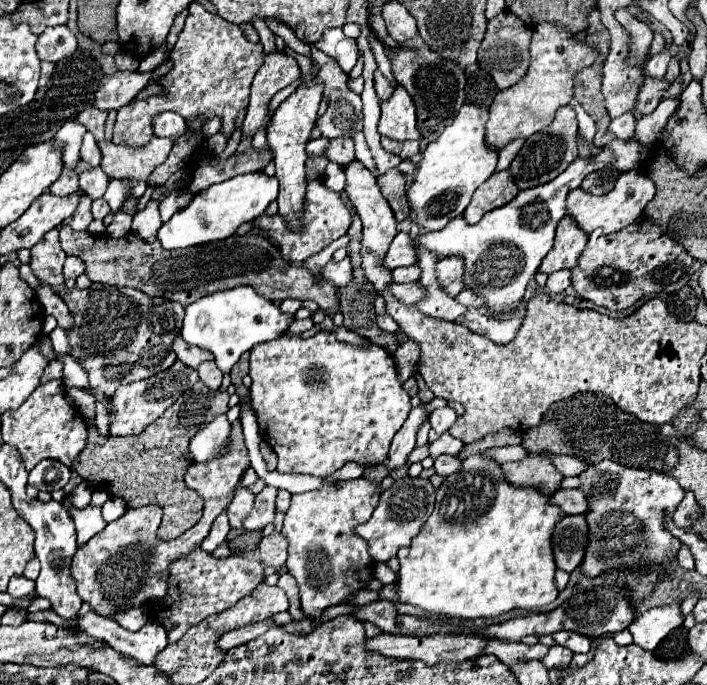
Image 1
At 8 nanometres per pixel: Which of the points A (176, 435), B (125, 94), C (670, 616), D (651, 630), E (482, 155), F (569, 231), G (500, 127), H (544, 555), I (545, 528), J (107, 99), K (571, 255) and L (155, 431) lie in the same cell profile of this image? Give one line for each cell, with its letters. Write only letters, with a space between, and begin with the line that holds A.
A L
B J
C D
E
F K
G
H I

